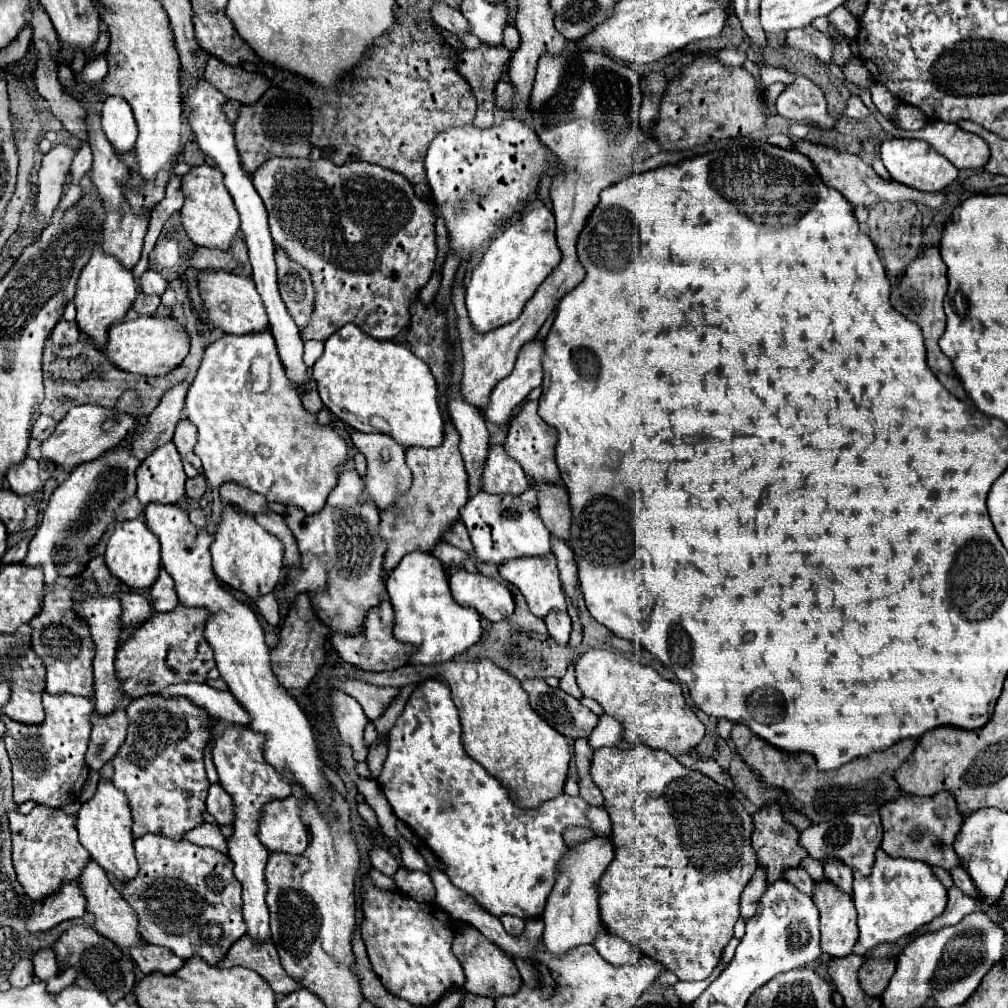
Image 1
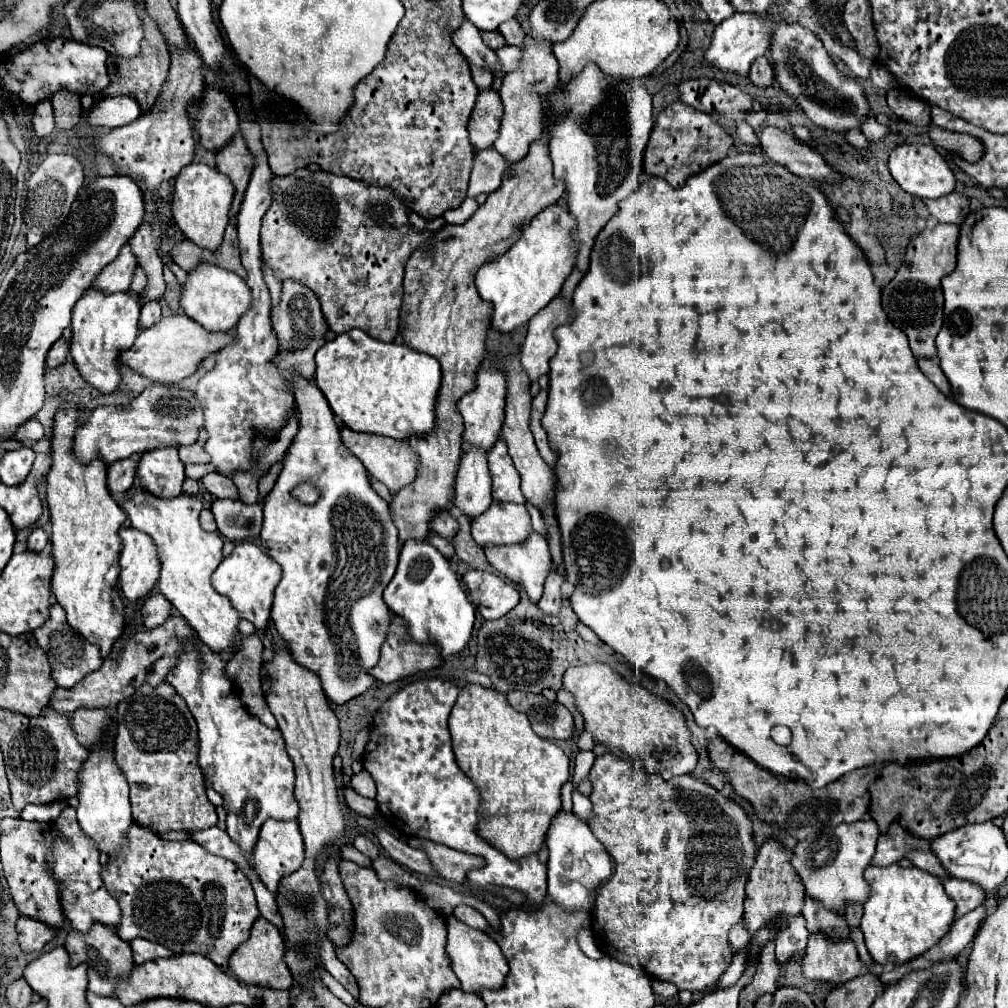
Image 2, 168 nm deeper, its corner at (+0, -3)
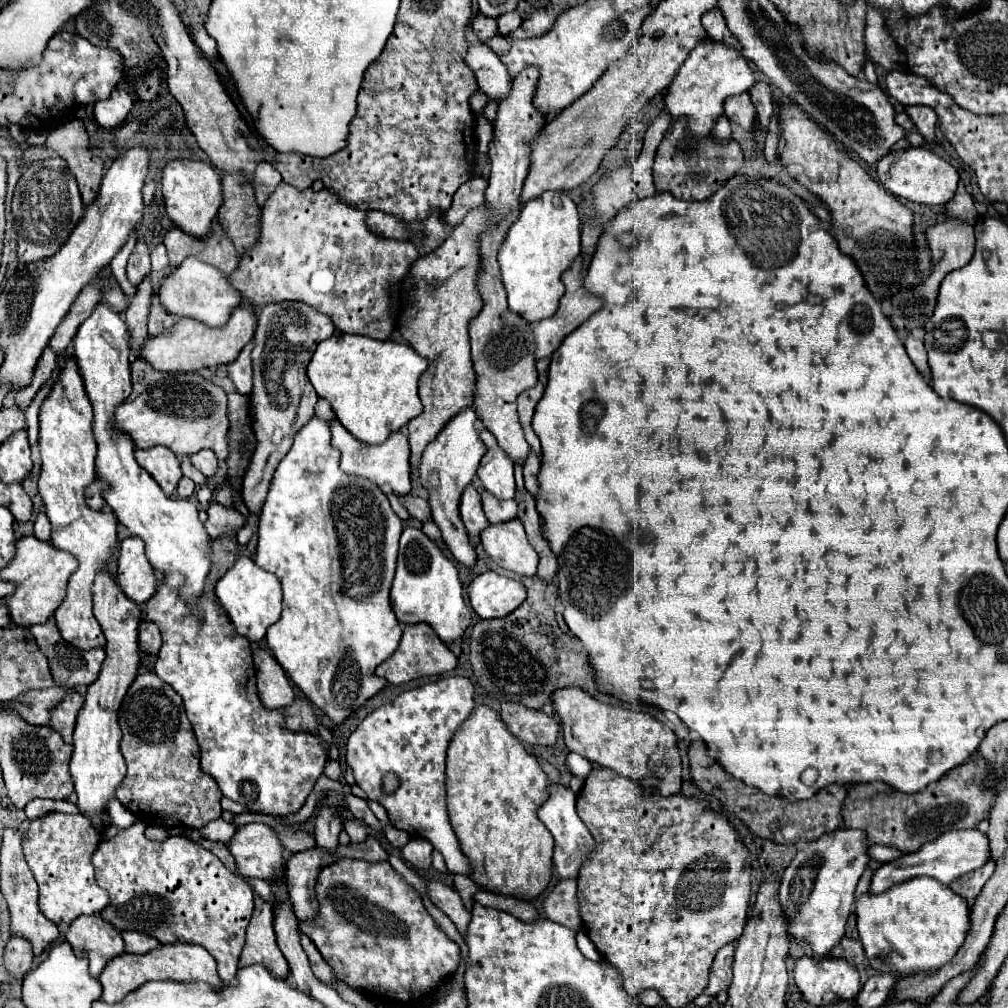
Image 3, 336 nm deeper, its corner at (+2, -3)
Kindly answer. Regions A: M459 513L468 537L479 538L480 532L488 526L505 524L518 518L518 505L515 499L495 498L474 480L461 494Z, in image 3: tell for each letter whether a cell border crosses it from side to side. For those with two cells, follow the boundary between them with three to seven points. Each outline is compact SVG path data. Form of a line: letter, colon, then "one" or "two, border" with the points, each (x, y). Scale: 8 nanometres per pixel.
A: two, border (482, 489), (480, 496), (482, 511), (489, 525)

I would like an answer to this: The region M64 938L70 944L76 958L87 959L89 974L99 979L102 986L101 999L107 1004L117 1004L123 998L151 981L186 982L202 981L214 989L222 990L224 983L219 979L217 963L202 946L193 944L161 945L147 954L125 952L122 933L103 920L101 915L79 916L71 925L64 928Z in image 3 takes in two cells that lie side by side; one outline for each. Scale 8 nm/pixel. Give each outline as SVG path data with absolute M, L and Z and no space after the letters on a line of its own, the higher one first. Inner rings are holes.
M98 914L79 916L63 933L75 957L87 959L89 974L96 979L108 962L125 952L122 933Z
M172 944L172 946L161 945L159 948L147 954L129 954L124 952L117 956L107 966L99 976L102 986L101 999L107 1004L117 1004L123 998L151 981L186 982L193 983L202 981L214 989L222 990L224 983L219 979L217 973L217 963L205 951L202 946L193 944Z

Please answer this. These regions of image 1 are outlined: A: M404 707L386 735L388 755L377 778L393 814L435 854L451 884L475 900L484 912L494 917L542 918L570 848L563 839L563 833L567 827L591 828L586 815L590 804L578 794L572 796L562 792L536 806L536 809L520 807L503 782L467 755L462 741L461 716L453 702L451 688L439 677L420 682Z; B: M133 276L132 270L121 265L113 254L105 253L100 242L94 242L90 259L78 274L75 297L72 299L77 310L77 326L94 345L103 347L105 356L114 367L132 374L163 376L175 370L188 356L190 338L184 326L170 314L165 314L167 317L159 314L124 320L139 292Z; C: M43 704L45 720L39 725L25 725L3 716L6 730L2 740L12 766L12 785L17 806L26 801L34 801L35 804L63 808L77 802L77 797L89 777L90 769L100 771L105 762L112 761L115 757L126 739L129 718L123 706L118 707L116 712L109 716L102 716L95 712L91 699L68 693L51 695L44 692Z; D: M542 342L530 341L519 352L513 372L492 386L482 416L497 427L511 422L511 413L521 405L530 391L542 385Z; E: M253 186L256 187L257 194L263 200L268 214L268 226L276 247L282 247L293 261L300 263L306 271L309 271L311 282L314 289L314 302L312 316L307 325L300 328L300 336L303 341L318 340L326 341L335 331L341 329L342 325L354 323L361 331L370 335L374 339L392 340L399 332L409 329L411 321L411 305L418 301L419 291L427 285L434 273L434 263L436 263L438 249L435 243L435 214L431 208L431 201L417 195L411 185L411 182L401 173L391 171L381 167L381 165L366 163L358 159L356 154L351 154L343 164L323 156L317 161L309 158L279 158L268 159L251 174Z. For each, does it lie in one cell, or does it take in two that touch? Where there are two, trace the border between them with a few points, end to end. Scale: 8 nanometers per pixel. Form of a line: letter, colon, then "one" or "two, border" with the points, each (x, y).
A: one
B: two, border (123, 320), (114, 322), (108, 328), (104, 346)
C: two, border (94, 711), (90, 717), (91, 729), (85, 753), (85, 762), (90, 768)
D: one
E: one

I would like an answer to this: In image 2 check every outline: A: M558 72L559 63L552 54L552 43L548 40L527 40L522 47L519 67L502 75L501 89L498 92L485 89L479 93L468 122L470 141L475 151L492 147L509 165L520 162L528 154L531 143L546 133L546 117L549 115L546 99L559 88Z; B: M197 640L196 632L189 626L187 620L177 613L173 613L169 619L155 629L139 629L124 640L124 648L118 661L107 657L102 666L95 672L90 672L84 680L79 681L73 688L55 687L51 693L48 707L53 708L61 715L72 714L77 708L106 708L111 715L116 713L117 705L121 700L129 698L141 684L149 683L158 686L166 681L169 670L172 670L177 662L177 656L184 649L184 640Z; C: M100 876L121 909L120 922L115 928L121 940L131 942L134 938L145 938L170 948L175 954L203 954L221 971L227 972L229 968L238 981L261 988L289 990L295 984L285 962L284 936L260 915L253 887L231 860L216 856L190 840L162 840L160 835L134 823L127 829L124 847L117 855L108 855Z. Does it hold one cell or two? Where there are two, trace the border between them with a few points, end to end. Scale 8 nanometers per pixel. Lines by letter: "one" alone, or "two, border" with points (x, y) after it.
A: two, border (498, 92), (503, 113), (500, 119), (498, 135), (492, 146)
B: one
C: two, border (260, 915), (253, 922), (248, 937), (230, 954), (228, 960), (229, 967)

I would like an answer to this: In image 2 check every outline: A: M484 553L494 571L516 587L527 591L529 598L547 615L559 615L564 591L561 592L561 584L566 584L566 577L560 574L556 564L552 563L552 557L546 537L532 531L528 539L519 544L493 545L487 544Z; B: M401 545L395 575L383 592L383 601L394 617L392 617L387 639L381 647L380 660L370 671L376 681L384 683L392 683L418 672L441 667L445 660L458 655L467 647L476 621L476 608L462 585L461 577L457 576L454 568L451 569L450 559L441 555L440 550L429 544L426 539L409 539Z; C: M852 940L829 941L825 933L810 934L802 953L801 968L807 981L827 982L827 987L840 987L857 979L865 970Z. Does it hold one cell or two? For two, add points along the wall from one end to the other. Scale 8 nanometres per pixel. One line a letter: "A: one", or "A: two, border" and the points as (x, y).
A: two, border (552, 563), (544, 583), (538, 602)
B: two, border (394, 615), (407, 622), (407, 631), (412, 639), (435, 642), (441, 648), (444, 660)
C: one

